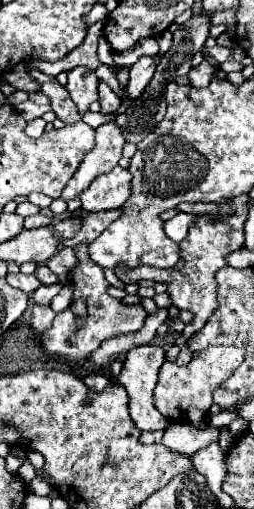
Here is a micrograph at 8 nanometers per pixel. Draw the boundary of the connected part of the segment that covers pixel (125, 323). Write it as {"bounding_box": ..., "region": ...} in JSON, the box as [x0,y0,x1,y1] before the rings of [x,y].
{"bounding_box":[42,243,148,361],"region":[[[80,243],[74,247],[78,265],[70,271],[70,281],[74,285],[74,299],[84,299],[86,307],[88,307],[88,315],[84,317],[84,323],[80,327],[76,327],[76,315],[72,315],[72,309],[64,309],[62,313],[58,313],[52,321],[52,327],[44,331],[42,335],[42,347],[50,353],[58,353],[68,357],[70,361],[86,361],[92,351],[96,351],[96,347],[100,347],[100,343],[104,339],[110,337],[118,337],[124,333],[134,333],[140,327],[144,327],[144,319],[148,317],[148,313],[144,311],[144,307],[140,303],[134,305],[126,305],[122,303],[122,299],[116,299],[112,295],[108,295],[108,287],[110,283],[104,277],[104,269],[98,267],[96,263],[92,263],[92,259],[88,259],[88,245]]]}

